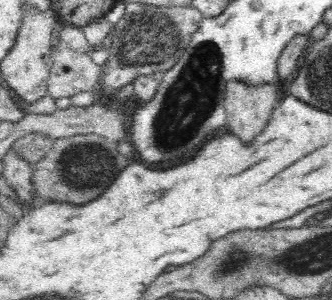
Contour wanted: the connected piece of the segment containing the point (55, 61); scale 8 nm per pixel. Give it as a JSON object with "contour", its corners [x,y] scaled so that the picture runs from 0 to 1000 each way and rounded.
{"contour":[[[184,140],[157,173],[142,310],[169,333],[274,307],[301,273],[307,237],[310,223],[286,213],[271,180],[220,170]]]}

